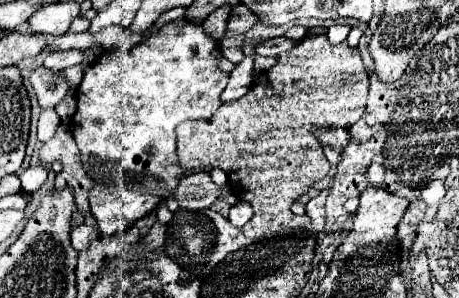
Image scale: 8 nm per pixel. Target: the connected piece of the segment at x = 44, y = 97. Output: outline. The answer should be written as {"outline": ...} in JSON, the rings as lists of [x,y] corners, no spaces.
{"outline":[[[36,67],[30,71],[28,75],[34,93],[38,97],[40,107],[54,107],[60,99],[64,99],[64,95],[70,89],[70,83],[66,77],[60,75],[60,71],[54,69],[46,69],[46,67]]]}

